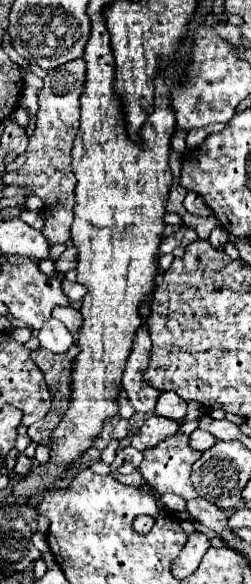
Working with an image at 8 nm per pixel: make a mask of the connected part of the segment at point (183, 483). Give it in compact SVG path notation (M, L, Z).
M176 432L174 436L166 438L166 442L160 442L158 446L154 448L148 448L144 452L144 460L142 460L142 466L140 466L140 472L144 476L144 480L160 494L166 494L166 492L172 492L172 494L178 494L182 496L184 500L192 500L196 498L196 490L190 482L190 474L192 474L192 464L202 456L202 452L198 450L192 450L190 444L188 444L188 436L182 434L182 432Z

